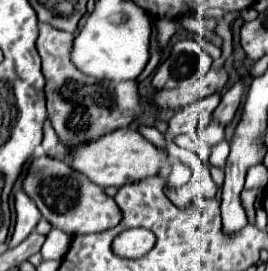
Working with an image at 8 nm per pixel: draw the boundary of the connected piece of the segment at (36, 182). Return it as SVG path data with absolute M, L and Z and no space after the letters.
M46 155L34 157L32 163L28 165L28 173L24 179L24 191L38 205L42 217L52 227L58 227L72 237L112 229L120 223L120 217L122 217L118 205L114 203L112 197L104 193L104 189L100 189L98 185L92 185L88 177L78 173L76 169L70 169L68 163L50 159Z

